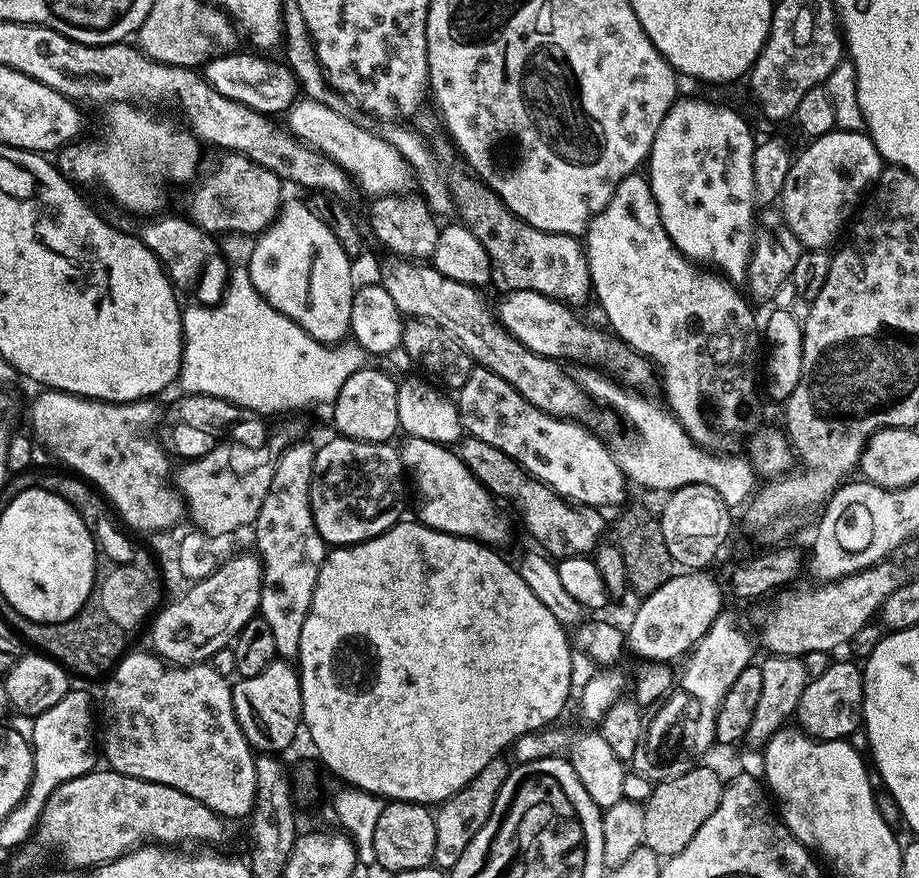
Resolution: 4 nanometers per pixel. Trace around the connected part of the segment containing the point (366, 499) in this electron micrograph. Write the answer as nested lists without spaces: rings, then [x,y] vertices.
[[[333,437],[317,447],[311,480],[311,514],[324,542],[331,547],[344,547],[377,537],[399,523],[406,486],[395,445]]]

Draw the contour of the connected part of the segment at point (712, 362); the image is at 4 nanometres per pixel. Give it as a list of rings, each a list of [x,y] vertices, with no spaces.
[[[633,174],[627,176],[618,184],[618,190],[610,198],[606,207],[593,216],[589,221],[588,230],[583,237],[584,252],[588,255],[588,269],[592,279],[592,296],[600,303],[600,308],[604,311],[604,316],[608,319],[607,327],[623,344],[628,344],[638,354],[642,354],[652,364],[658,376],[658,384],[664,387],[664,396],[667,407],[670,409],[676,421],[683,426],[685,434],[691,438],[699,448],[705,449],[713,454],[724,454],[727,448],[732,448],[739,442],[740,436],[747,437],[749,433],[757,427],[756,421],[756,351],[761,351],[762,336],[758,331],[758,320],[752,313],[753,305],[742,295],[741,289],[733,284],[731,280],[724,279],[723,276],[712,270],[705,270],[701,265],[687,260],[674,246],[670,240],[670,234],[662,226],[662,218],[658,210],[658,202],[652,193],[652,187],[648,185],[648,177],[644,174]]]

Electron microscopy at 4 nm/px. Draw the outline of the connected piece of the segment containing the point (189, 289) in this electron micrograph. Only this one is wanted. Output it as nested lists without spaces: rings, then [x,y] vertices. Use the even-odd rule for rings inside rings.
[[[164,215],[145,219],[141,223],[144,224],[138,229],[141,242],[163,264],[164,271],[172,279],[177,293],[184,295],[185,292],[189,296],[187,299],[197,304],[220,303],[224,298],[224,289],[228,286],[230,263],[228,264],[219,242],[216,241],[219,239],[213,233],[201,230],[187,215]]]

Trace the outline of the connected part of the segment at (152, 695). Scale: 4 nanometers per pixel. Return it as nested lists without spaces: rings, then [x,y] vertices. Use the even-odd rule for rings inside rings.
[[[129,651],[120,657],[116,667],[107,677],[108,685],[104,688],[104,744],[102,740],[102,756],[108,759],[107,767],[113,772],[121,772],[130,778],[142,778],[146,782],[158,782],[162,786],[174,786],[174,790],[182,790],[182,794],[190,794],[190,798],[198,798],[210,810],[214,810],[221,818],[229,821],[236,820],[239,816],[251,817],[252,808],[256,805],[256,779],[254,778],[254,762],[256,756],[253,749],[249,748],[247,738],[236,721],[234,702],[232,701],[232,684],[218,670],[212,668],[211,663],[186,664],[183,666],[169,666],[159,656],[151,651]]]

